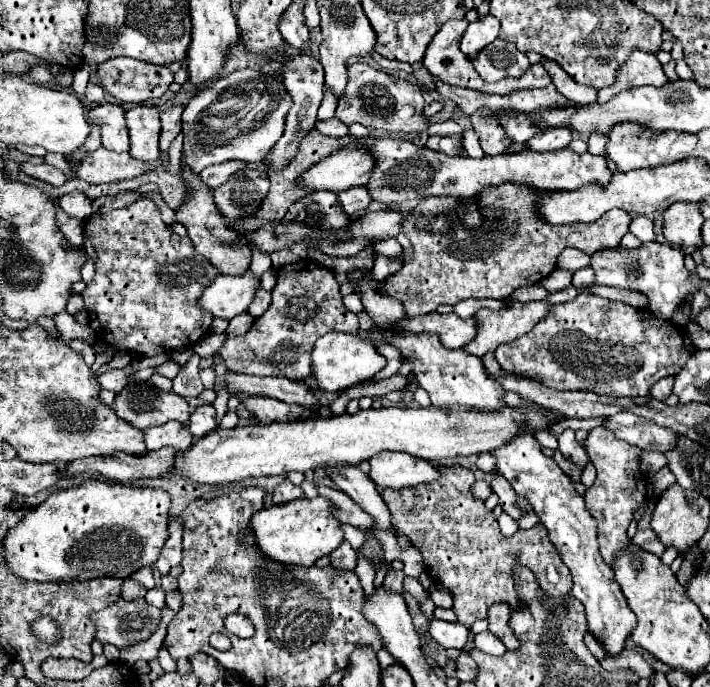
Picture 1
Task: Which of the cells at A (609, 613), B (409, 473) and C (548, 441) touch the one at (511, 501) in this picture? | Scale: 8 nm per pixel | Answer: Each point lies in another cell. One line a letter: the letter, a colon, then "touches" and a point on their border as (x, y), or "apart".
A: touches (507, 481)
B: apart
C: apart

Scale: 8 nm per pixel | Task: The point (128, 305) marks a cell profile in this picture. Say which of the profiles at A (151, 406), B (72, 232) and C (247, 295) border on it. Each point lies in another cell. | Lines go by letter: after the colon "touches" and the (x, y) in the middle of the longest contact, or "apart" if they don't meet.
A: apart
B: touches (83, 230)
C: touches (199, 297)

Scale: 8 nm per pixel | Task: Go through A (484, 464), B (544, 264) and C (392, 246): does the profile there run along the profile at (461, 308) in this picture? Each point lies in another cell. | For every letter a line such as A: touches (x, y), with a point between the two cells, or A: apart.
A: apart
B: touches (478, 298)
C: apart

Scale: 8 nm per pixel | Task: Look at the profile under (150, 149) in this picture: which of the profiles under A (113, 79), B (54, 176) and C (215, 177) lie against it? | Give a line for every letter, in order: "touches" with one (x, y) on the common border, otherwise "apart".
A: touches (141, 104)
B: apart
C: apart

